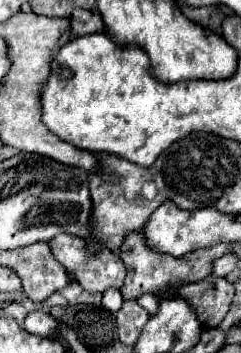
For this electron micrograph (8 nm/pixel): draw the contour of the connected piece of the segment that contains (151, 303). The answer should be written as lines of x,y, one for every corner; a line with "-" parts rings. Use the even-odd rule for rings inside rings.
143,295
139,301
137,301
143,309
149,311
149,315
153,317
157,311
159,311
159,299
155,295

